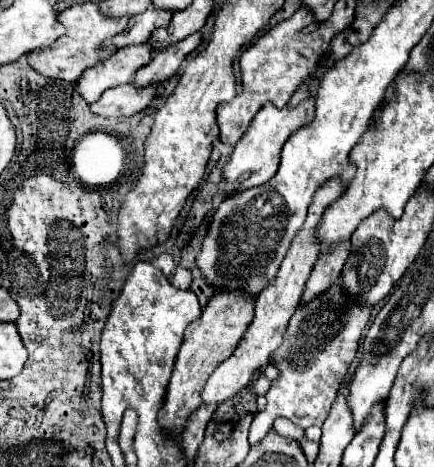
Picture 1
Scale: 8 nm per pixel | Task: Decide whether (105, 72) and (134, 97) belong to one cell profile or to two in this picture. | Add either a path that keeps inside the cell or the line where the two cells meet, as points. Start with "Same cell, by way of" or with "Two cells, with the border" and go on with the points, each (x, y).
Two cells, with the border (90, 104), (93, 104), (93, 102), (99, 100), (99, 98), (106, 91), (108, 91), (109, 88), (120, 87), (121, 84), (134, 82)

